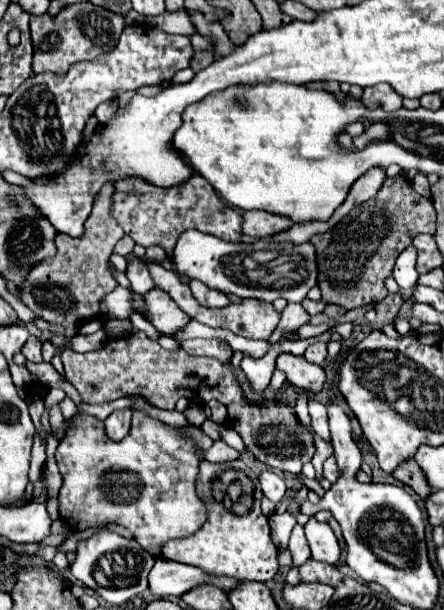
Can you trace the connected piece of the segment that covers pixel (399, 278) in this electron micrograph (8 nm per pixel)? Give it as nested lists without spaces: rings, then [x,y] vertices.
[[[405,248],[397,262],[395,262],[395,270],[393,270],[393,278],[399,286],[415,286],[417,284],[417,270],[415,270],[415,262],[417,262],[417,250],[415,248]]]

